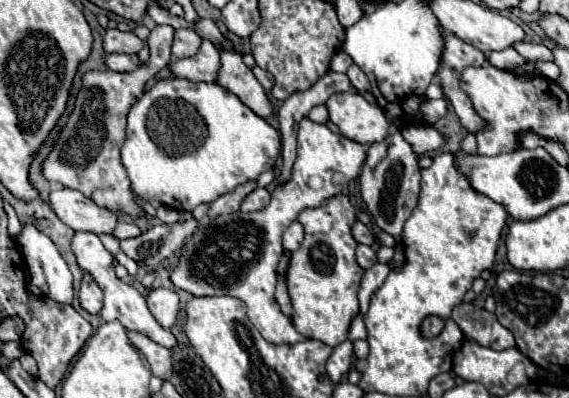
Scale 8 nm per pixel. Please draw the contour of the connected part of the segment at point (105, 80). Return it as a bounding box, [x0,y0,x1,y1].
[43,26,173,218]

